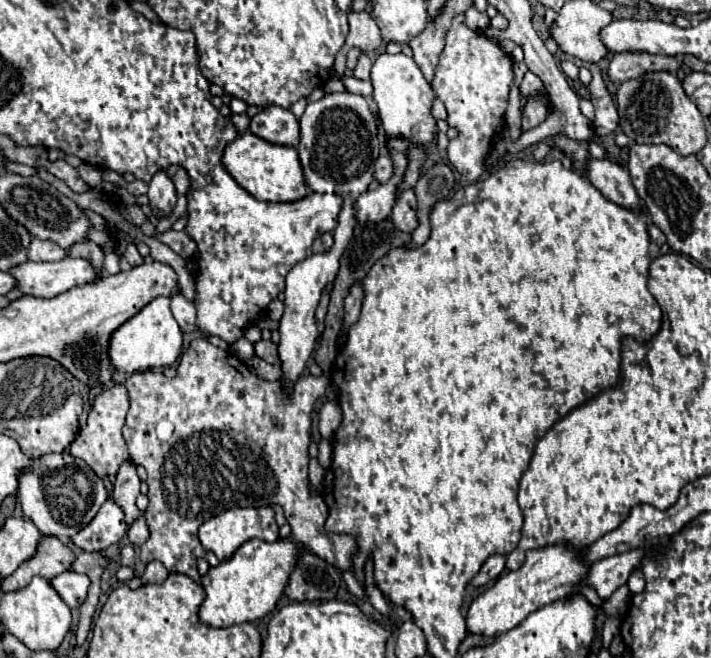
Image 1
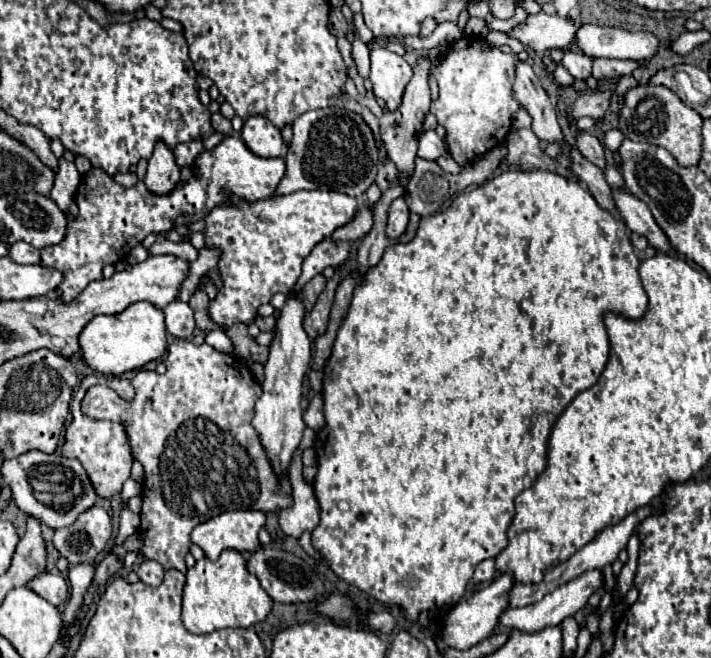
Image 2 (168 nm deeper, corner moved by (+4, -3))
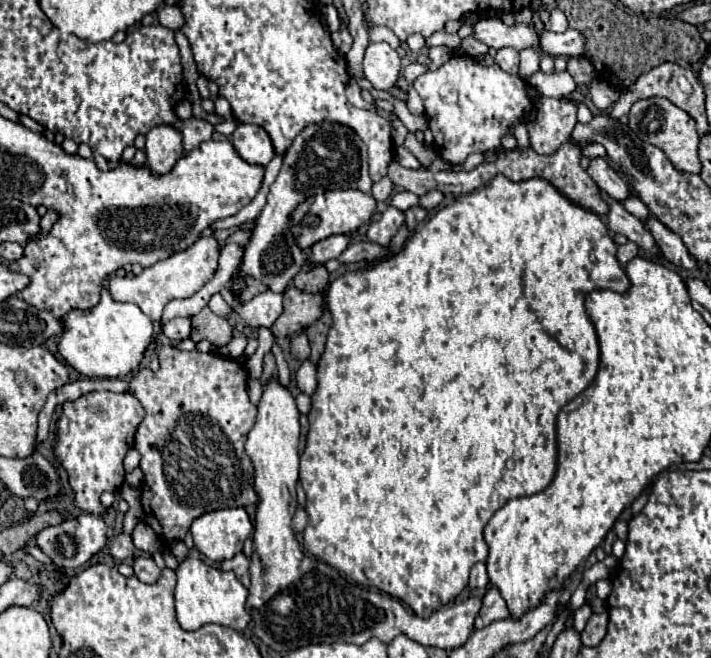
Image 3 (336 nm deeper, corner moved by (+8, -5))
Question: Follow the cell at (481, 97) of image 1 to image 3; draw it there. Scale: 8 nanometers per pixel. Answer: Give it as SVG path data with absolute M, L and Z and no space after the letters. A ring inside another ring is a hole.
M452 54L438 70L422 74L414 82L414 90L424 102L436 152L452 166L460 166L468 154L496 150L500 138L532 110L532 102L526 96L526 82L520 76L514 78L496 64L484 66L468 54Z

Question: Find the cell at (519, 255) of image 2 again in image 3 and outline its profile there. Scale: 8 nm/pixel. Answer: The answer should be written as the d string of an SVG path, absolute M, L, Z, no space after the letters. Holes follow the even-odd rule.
M498 174L480 190L464 194L454 204L438 210L392 258L376 264L372 270L348 272L336 278L326 294L332 326L316 368L318 388L312 394L312 410L308 414L310 432L300 458L300 480L310 518L304 530L306 552L334 566L354 582L402 600L421 618L430 617L440 606L452 602L454 594L466 588L470 568L488 558L484 526L494 512L510 498L544 490L554 478L556 416L564 404L590 386L600 362L598 336L584 306L586 296L594 290L612 290L618 294L630 290L628 274L616 260L616 248L614 238L598 214L570 202L570 198L544 178L510 182L504 174Z

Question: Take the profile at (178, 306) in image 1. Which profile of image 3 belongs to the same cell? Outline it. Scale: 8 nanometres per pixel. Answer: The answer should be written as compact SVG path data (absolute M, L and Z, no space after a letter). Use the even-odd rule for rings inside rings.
M180 316L180 318L172 318L170 322L166 322L166 324L162 326L162 332L164 332L172 342L180 342L180 340L184 340L184 338L190 336L190 328L192 328L190 318Z

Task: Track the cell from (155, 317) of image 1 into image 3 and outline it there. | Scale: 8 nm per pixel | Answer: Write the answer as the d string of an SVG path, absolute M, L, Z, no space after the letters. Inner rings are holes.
M106 288L98 306L90 310L72 310L64 318L64 328L58 350L72 368L88 378L126 378L140 366L154 336L150 318L132 302L114 302Z

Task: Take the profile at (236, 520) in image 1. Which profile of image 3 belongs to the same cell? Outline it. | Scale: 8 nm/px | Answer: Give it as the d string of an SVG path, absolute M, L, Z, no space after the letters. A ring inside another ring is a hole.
M228 508L202 514L190 526L194 546L210 560L222 562L242 552L254 524L244 508Z

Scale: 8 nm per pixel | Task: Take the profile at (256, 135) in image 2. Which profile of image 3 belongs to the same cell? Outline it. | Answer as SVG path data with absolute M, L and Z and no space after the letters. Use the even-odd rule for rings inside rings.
M238 124L232 134L232 144L236 152L250 164L266 166L274 158L274 146L266 130L256 124Z

